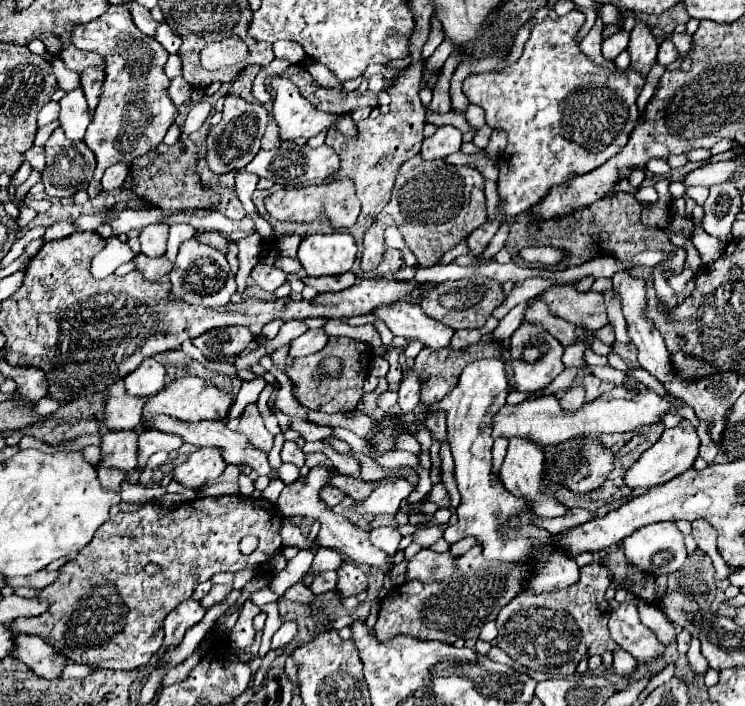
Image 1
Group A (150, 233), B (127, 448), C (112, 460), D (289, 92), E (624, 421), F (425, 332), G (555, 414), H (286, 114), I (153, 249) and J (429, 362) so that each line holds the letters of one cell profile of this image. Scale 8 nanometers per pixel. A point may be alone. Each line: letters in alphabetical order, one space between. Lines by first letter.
A I
B C
D H
E G
F
J

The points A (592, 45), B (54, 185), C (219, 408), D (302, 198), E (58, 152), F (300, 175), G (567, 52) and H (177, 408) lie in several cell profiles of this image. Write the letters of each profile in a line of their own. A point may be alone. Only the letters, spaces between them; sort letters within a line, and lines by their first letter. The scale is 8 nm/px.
A
B E
C H
D
F
G

